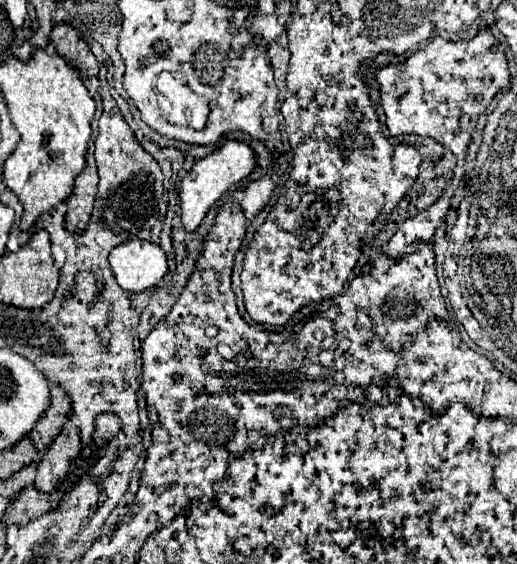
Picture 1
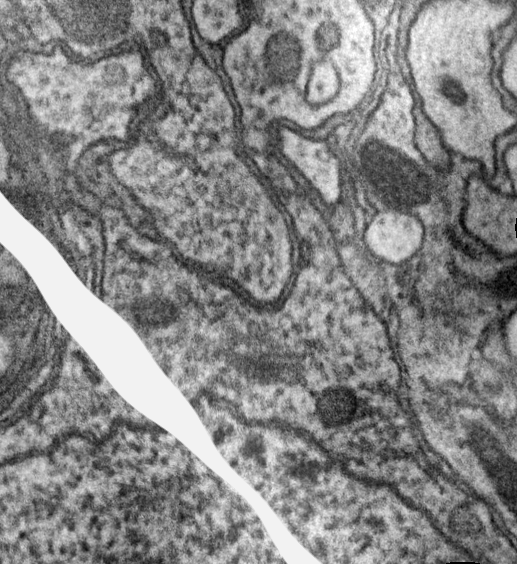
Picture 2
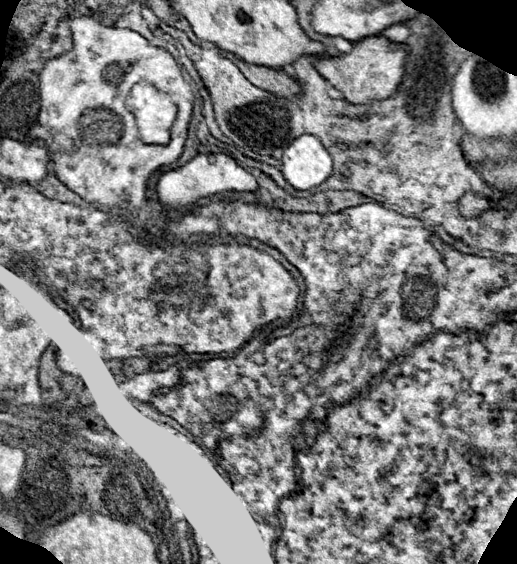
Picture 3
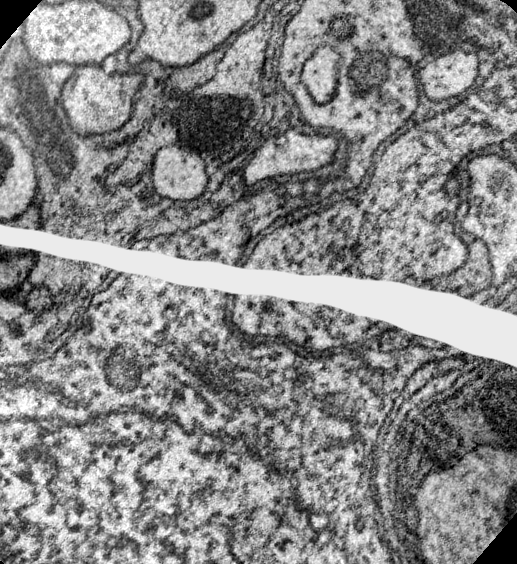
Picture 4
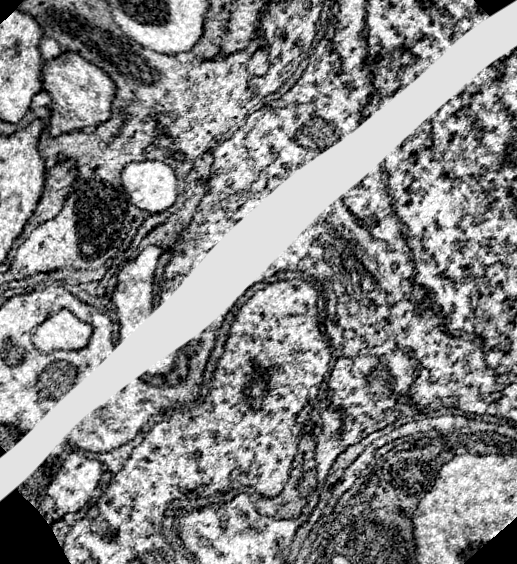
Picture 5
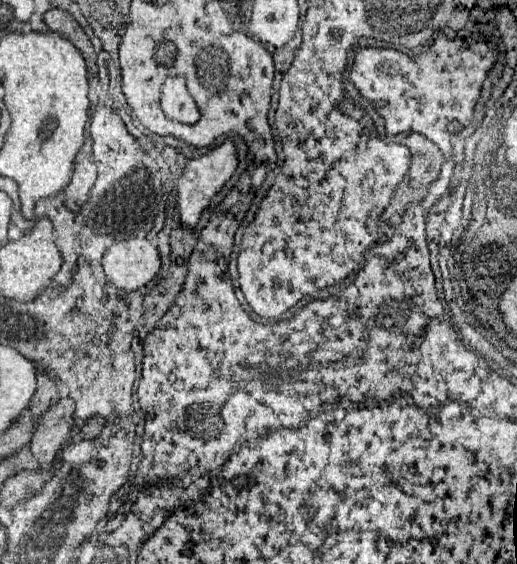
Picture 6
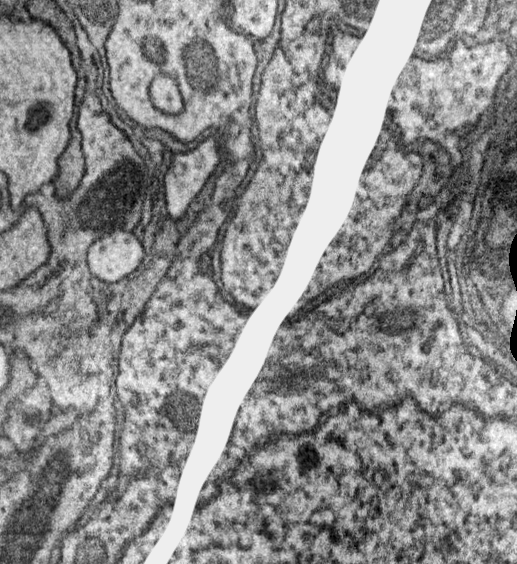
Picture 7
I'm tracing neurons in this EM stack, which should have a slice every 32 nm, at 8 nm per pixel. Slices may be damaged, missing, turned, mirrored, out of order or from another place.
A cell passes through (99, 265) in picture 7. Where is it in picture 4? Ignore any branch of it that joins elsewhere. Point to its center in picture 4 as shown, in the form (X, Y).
(179, 175)

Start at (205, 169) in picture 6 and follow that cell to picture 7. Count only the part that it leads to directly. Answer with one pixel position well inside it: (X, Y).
(188, 174)

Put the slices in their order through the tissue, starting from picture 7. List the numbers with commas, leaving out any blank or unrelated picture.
7, 2, 6, 4, 5, 3, 1

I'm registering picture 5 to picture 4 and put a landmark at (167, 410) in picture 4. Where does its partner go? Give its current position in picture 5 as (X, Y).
(383, 207)

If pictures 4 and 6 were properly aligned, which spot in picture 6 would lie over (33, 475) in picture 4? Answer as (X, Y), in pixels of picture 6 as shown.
(206, 561)

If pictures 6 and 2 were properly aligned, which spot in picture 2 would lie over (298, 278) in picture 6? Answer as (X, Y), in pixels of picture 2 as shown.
(238, 264)

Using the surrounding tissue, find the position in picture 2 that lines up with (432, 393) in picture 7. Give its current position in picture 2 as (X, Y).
(97, 421)

